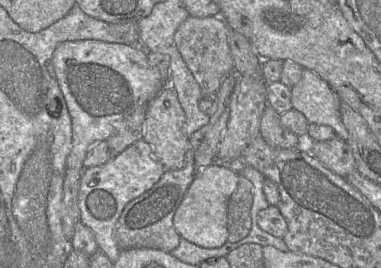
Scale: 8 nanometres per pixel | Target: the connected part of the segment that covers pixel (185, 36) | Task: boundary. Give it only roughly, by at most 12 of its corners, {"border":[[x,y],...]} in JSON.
{"border":[[189,16],[174,42],[203,96],[234,72],[229,27]]}

